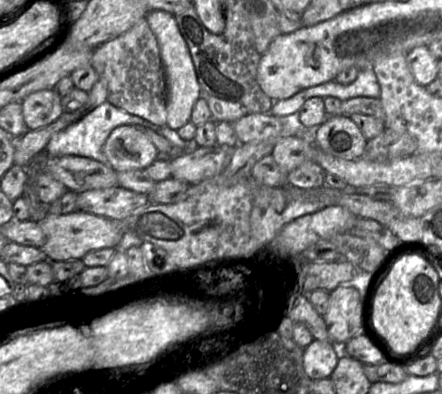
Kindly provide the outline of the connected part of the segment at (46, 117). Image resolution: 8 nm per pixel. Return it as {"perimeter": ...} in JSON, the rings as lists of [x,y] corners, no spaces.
{"perimeter":[[[56,89],[34,92],[23,99],[21,105],[24,121],[30,131],[50,125],[64,113],[61,96]]]}

